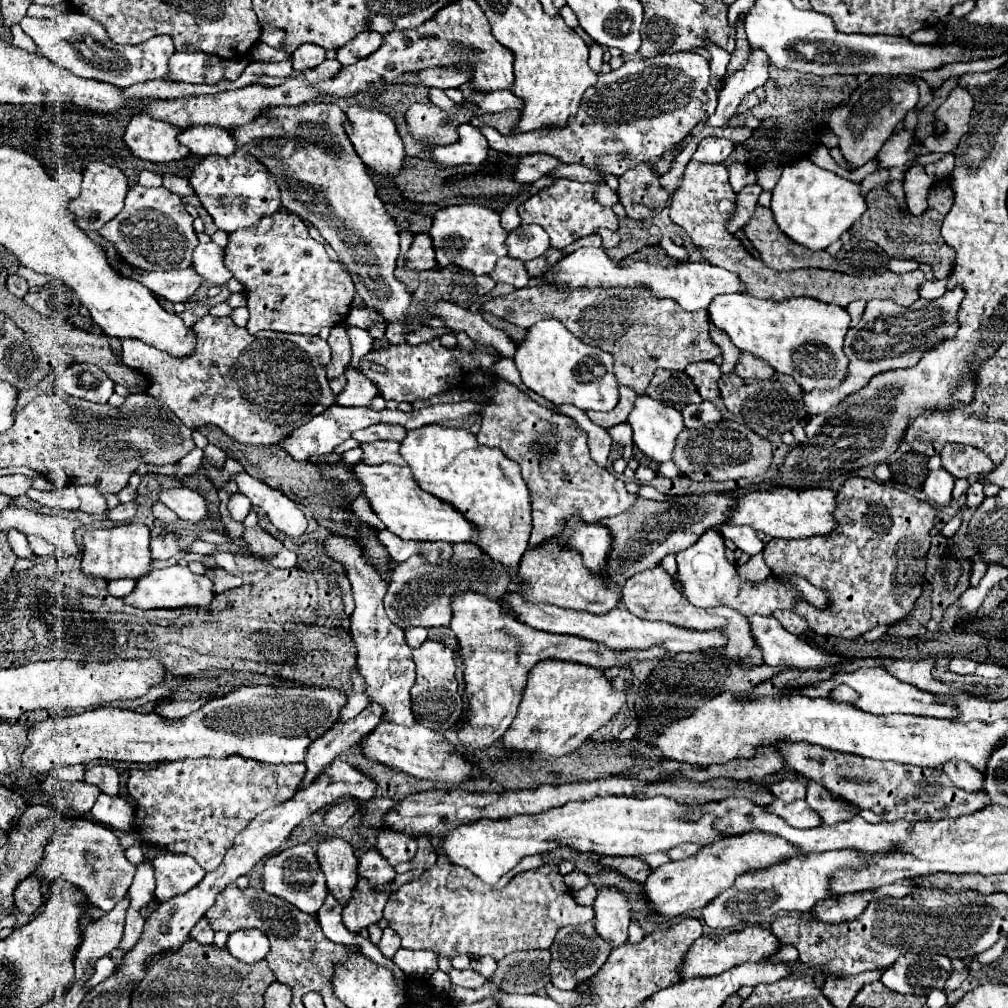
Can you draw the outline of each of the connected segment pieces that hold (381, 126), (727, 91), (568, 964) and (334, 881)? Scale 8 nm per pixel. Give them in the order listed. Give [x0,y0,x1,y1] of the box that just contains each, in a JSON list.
[[344,107,404,175],[696,49,768,129],[550,923,610,989],[318,837,358,907]]

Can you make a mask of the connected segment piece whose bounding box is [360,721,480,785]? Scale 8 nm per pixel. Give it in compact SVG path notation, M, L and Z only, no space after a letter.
M382 721L372 733L368 733L362 743L362 755L370 761L382 763L390 769L420 777L420 779L434 779L434 781L446 781L446 783L462 783L466 777L474 777L480 771L470 765L466 759L462 759L458 753L454 753L452 745L438 733L438 731L428 731L428 727L416 723L412 727L404 725L392 725Z

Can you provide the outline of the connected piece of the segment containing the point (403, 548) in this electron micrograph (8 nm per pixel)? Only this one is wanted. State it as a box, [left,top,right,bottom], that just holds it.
[378,529,421,563]

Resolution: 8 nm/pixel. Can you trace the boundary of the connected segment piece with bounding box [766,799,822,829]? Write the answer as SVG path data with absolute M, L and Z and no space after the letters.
M776 799L766 809L772 813L778 813L784 821L788 821L788 825L792 825L796 829L810 829L810 827L822 825L822 819L808 807L806 801L792 801L792 803L784 805L782 801Z

